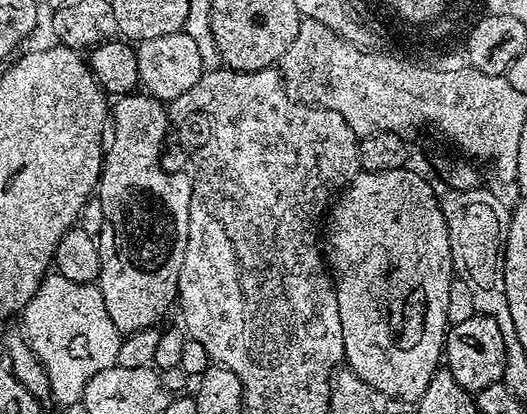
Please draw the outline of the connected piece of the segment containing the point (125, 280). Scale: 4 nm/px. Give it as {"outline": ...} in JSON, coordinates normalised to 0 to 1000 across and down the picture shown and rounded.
{"outline":[[[279,227],[226,234],[211,263],[209,290],[214,302],[220,297],[220,312],[209,319],[186,447],[190,512],[197,519],[197,543],[186,558],[194,614],[186,693],[209,773],[230,807],[245,807],[279,792],[294,795],[302,773],[317,758],[319,742],[336,732],[345,633],[353,623],[364,461],[353,432],[317,418],[306,396],[323,329],[319,263],[306,244]]]}

